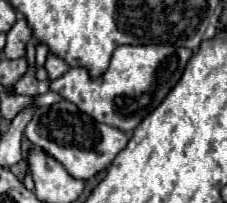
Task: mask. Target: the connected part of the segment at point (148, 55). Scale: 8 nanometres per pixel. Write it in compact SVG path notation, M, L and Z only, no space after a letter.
M120 45L102 77L90 77L84 67L70 67L64 77L50 81L50 91L74 103L82 113L88 113L98 123L112 125L124 133L132 133L138 123L152 113L172 87L180 81L192 51L172 45Z

